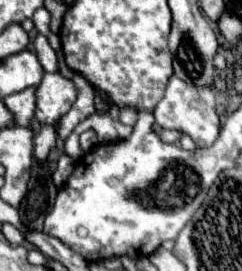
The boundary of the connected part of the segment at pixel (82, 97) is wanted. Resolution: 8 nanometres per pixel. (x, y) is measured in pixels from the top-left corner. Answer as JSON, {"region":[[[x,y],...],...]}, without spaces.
{"region":[[[74,74],[72,82],[76,86],[76,102],[58,122],[58,136],[62,140],[66,140],[80,122],[96,112],[92,86],[80,74]]]}

